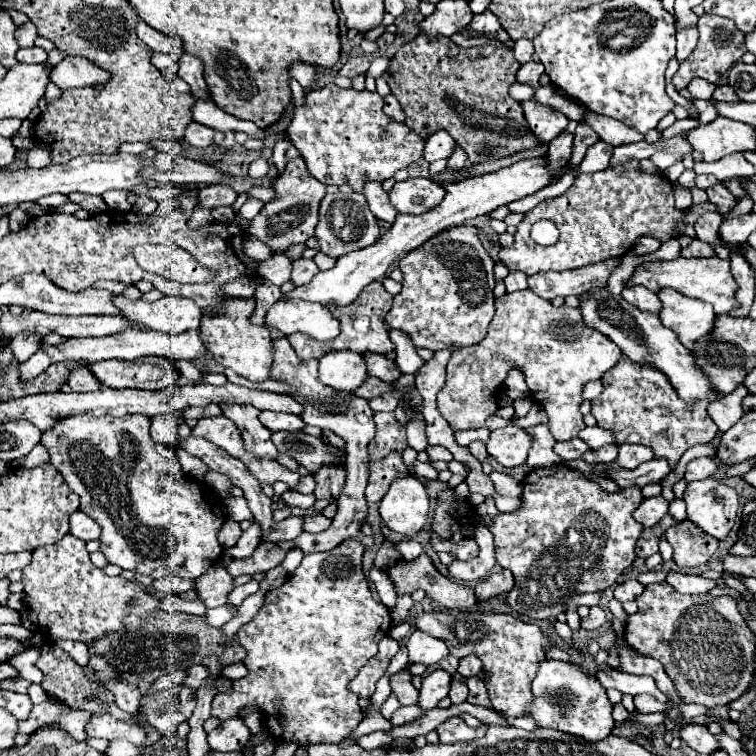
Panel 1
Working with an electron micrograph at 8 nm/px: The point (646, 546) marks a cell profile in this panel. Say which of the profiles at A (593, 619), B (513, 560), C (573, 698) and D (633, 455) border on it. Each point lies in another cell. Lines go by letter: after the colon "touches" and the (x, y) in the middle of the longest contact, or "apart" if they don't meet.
A: apart
B: touches (637, 542)
C: apart
D: apart

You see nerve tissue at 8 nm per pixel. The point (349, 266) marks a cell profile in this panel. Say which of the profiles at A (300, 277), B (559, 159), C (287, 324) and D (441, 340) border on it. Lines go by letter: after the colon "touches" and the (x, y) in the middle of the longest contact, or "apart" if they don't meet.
A: touches (309, 280)
B: touches (546, 167)
C: touches (306, 300)
D: touches (442, 230)

